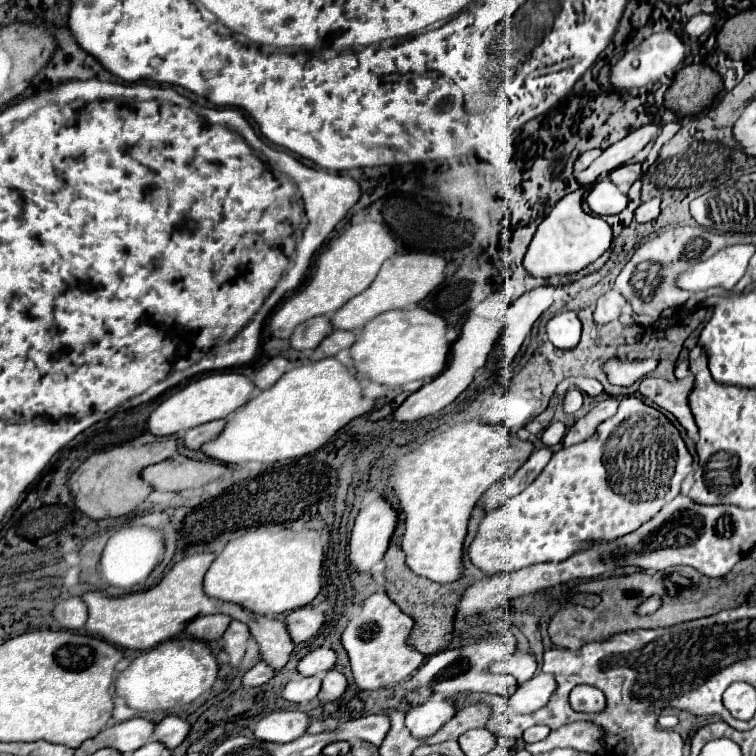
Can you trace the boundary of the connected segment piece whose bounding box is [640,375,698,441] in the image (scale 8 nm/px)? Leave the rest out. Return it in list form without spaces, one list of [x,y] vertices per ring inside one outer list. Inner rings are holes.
[[[692,375],[682,381],[664,381],[664,379],[642,379],[640,395],[654,407],[672,413],[678,423],[686,429],[692,441],[698,441],[698,427],[688,407],[688,393],[692,389]]]

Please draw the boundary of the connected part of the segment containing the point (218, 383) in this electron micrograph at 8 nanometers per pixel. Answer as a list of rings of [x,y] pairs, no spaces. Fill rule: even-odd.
[[[212,373],[206,377],[200,377],[200,379],[184,385],[176,393],[172,393],[170,397],[166,397],[150,413],[148,431],[156,437],[164,437],[164,435],[174,435],[178,431],[188,431],[188,429],[204,425],[208,421],[224,419],[232,411],[242,407],[248,401],[248,397],[252,395],[252,391],[254,391],[252,381],[240,373]]]

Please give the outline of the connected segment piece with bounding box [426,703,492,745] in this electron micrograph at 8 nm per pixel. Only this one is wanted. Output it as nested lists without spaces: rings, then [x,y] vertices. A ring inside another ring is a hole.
[[[476,703],[466,709],[460,709],[460,713],[456,713],[452,723],[444,725],[444,729],[440,729],[440,733],[436,733],[434,737],[426,739],[426,743],[434,745],[434,743],[448,741],[448,739],[458,739],[464,731],[470,731],[476,727],[486,727],[486,723],[490,719],[490,711],[492,711],[490,705],[486,705],[486,703]]]

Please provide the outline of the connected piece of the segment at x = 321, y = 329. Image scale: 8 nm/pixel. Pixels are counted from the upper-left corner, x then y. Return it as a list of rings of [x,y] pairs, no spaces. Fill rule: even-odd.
[[[316,317],[316,319],[308,319],[308,323],[300,323],[300,327],[296,327],[296,331],[292,333],[290,339],[290,347],[296,351],[312,351],[320,345],[320,341],[332,331],[330,327],[330,319],[328,317]]]

